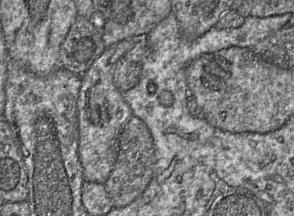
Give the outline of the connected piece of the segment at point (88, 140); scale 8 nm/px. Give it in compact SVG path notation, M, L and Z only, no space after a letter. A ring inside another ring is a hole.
M122 40L108 47L81 75L82 84L78 95L78 156L83 169L83 180L105 183L117 158L119 135L133 116L124 101L122 92L112 80L115 63L133 46L133 40Z

